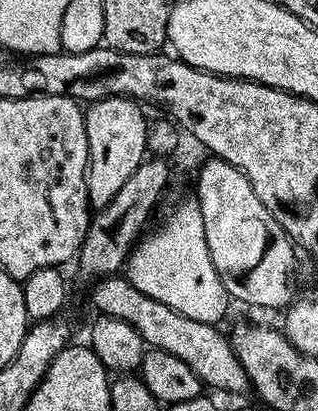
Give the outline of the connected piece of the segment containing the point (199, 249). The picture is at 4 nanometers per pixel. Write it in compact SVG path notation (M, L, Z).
M173 212L167 218L158 230L150 229L134 245L127 263L129 283L151 296L151 300L159 300L159 304L167 304L175 308L175 312L191 316L191 320L220 323L220 318L229 310L231 299L223 288L223 280L219 280L219 272L215 272L203 232L203 216L178 218Z

